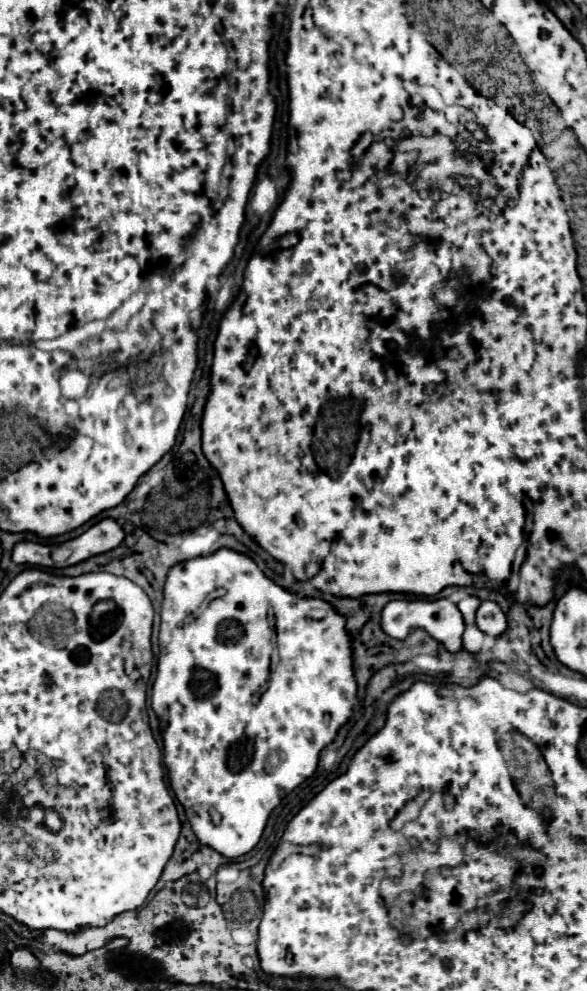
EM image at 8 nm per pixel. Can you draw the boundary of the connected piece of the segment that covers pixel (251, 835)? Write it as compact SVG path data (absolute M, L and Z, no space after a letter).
M226 547L214 551L212 555L194 557L190 561L178 563L170 569L164 585L160 619L160 657L156 679L152 685L152 709L158 715L164 745L162 761L168 771L168 782L175 798L182 803L198 841L228 859L236 859L256 847L272 809L280 805L280 801L292 789L296 789L302 781L314 775L320 751L336 739L338 729L352 717L358 693L352 659L352 637L348 635L344 615L340 615L328 601L316 597L302 597L286 591L284 587L268 579L254 559Z

